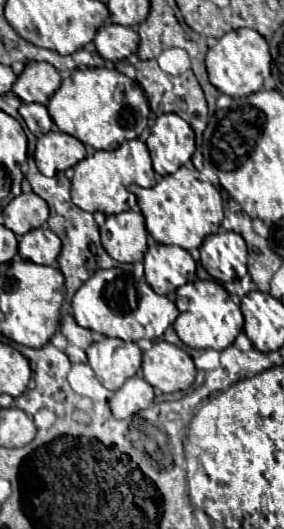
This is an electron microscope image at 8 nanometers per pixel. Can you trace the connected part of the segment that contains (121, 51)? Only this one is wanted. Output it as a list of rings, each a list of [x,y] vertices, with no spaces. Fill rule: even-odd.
[[[116,23],[102,25],[94,37],[96,51],[108,61],[126,59],[128,55],[136,53],[138,43],[140,43],[140,37],[132,27],[124,27]]]

